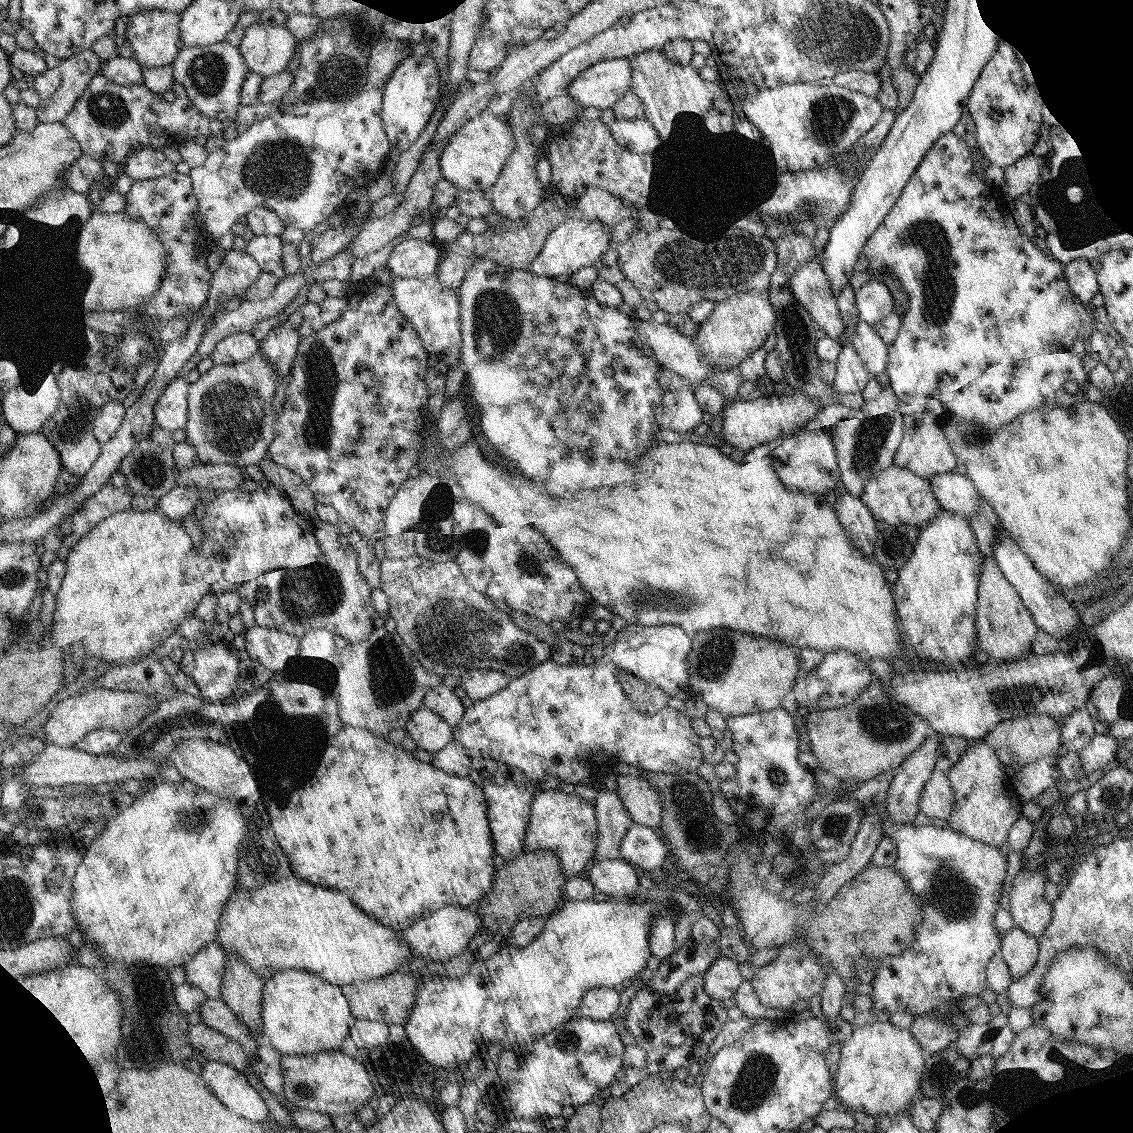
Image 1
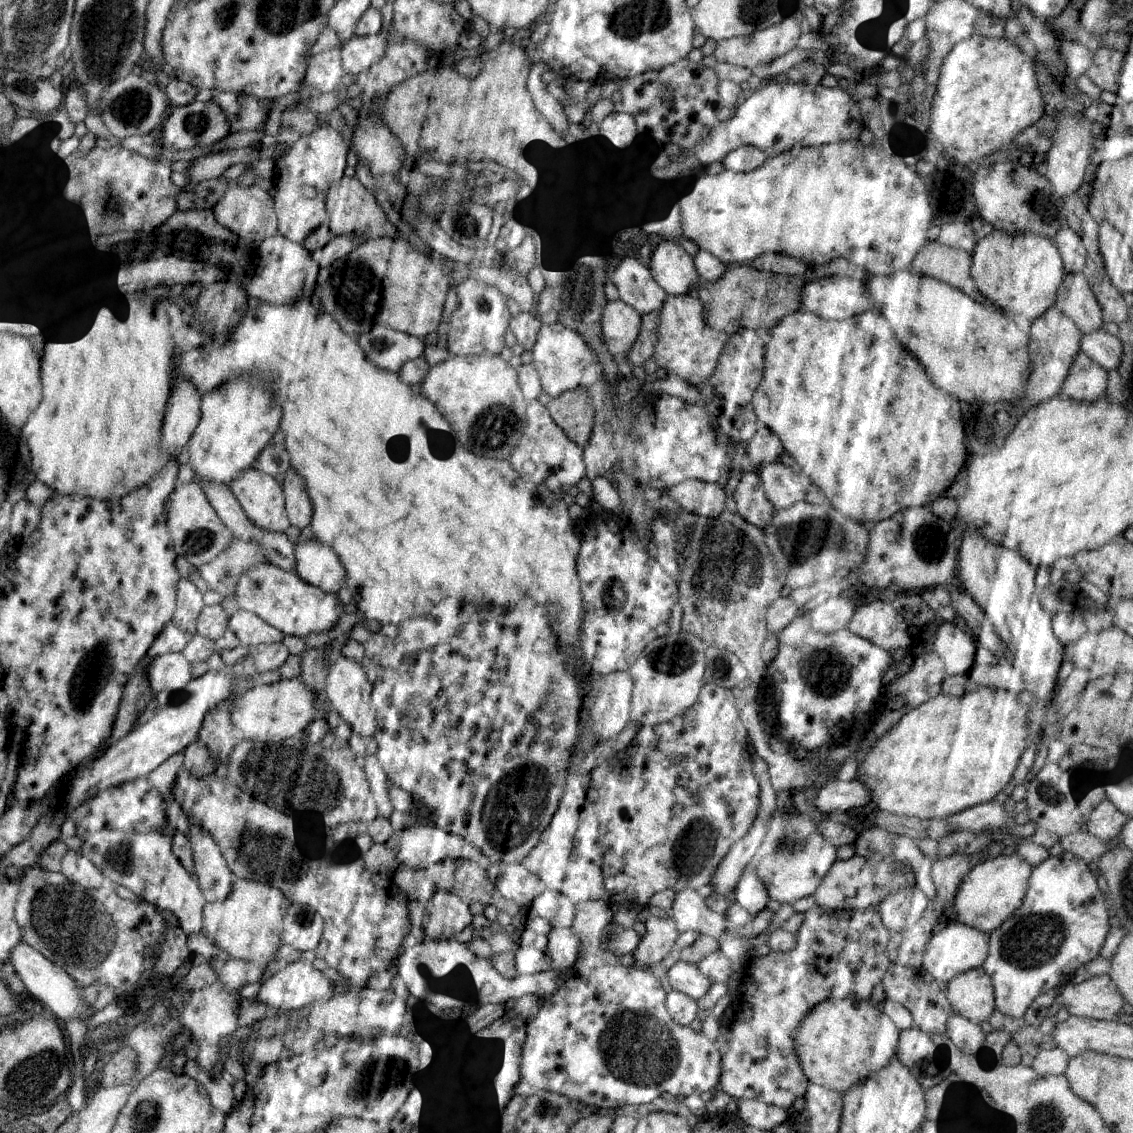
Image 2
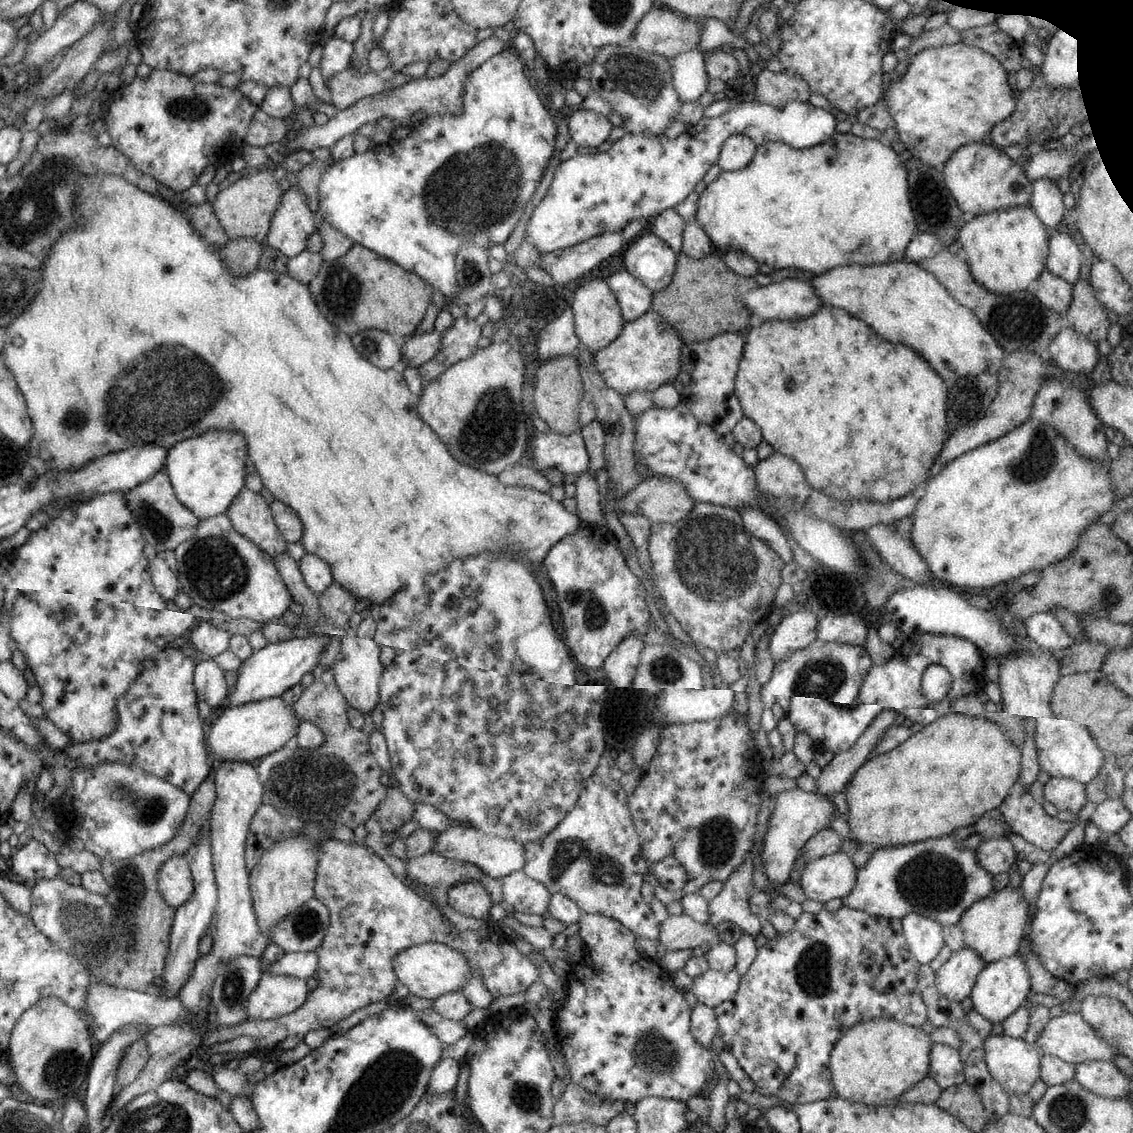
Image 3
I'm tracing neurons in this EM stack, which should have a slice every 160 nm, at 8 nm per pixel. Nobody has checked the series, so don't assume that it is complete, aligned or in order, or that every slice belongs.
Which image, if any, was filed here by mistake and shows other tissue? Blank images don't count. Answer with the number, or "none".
none

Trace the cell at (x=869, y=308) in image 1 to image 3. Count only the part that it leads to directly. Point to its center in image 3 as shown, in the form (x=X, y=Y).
(x=210, y=687)

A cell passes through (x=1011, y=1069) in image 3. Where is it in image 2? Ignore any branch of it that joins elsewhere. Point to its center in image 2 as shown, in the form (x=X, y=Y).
(x=968, y=1037)

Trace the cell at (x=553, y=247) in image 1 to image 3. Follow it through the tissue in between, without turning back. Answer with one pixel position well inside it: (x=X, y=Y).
(x=498, y=857)

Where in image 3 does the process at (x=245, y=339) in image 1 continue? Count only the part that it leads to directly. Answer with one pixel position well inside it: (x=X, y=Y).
(x=797, y=816)

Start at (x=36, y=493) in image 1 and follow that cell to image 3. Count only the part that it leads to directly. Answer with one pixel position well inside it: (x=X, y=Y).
(x=994, y=927)

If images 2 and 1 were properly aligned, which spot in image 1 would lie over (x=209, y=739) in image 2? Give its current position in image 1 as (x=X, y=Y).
(x=799, y=259)

